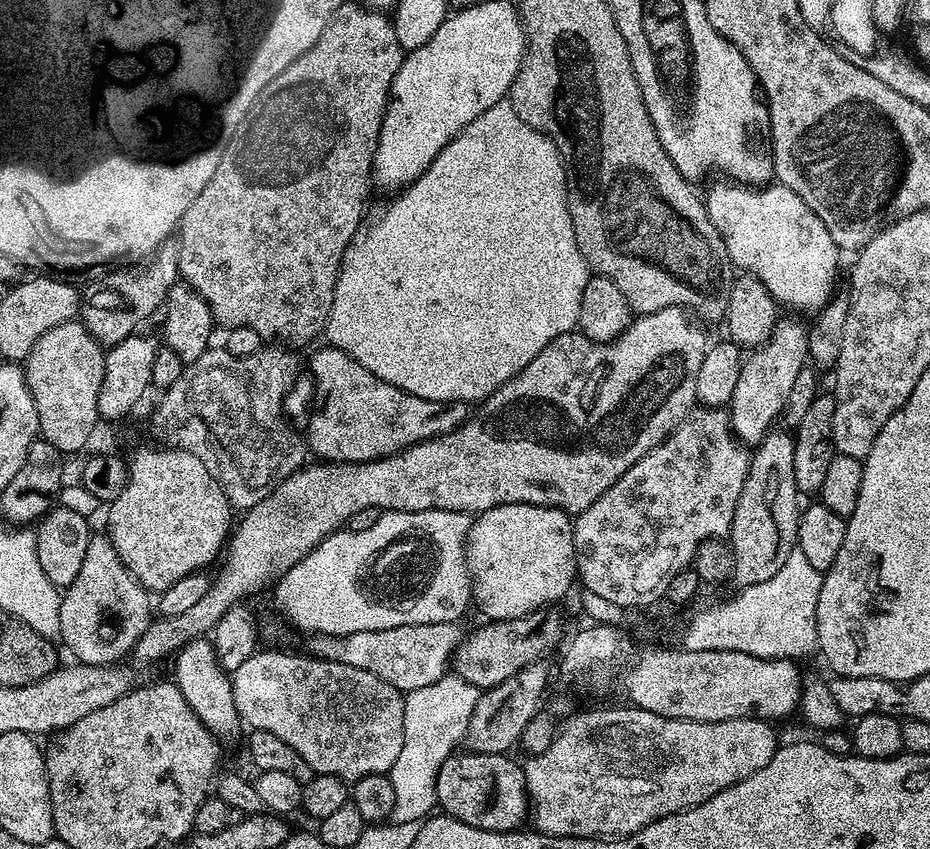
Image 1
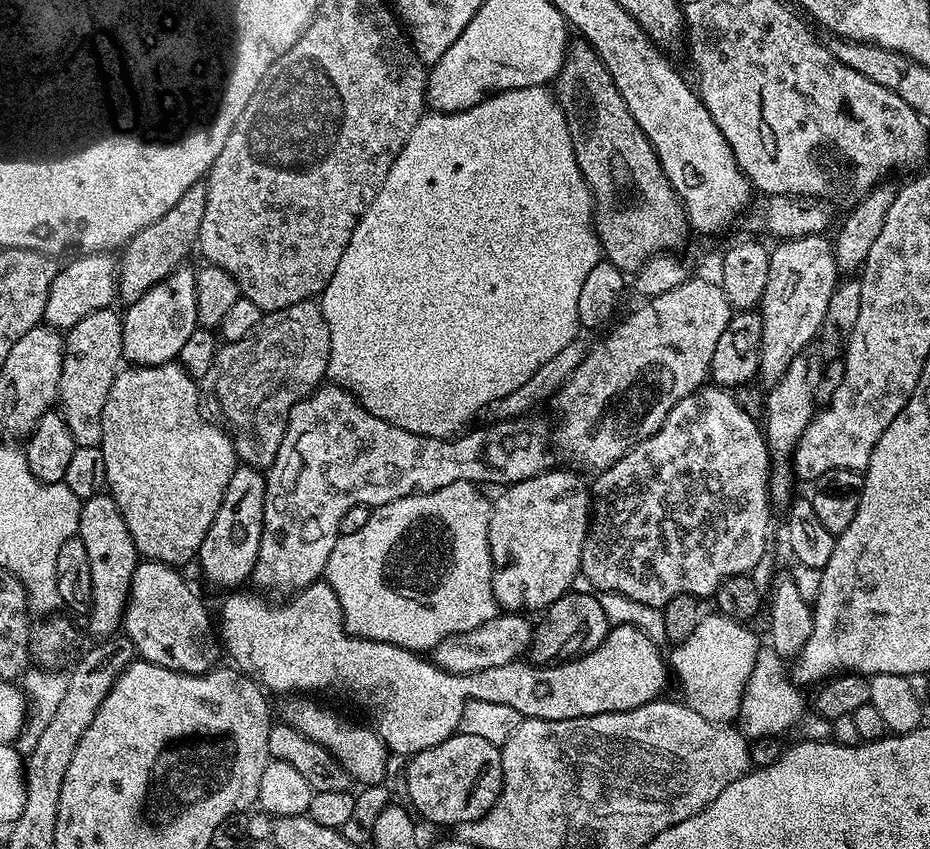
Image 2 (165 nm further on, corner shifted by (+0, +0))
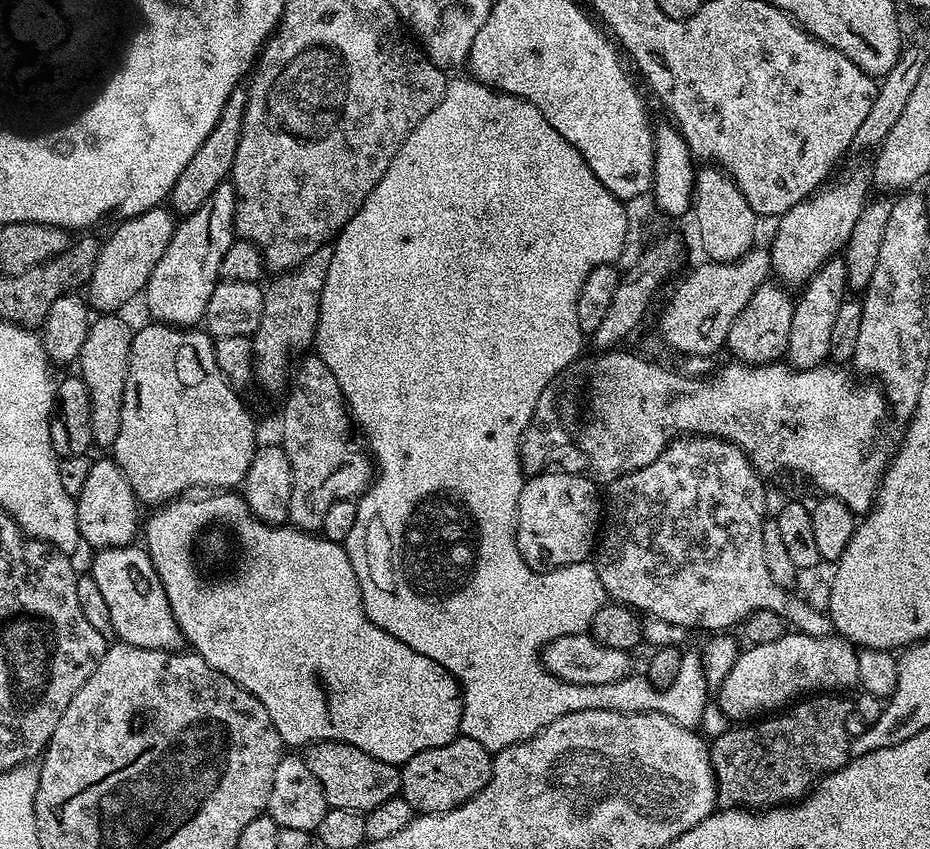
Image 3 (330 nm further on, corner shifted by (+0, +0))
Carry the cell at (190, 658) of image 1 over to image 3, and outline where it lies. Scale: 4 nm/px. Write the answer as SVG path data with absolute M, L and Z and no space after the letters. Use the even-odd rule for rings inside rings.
M138 544L97 551L90 575L110 607L113 635L123 644L142 649L179 651L184 644L181 628L170 610L165 588L147 549Z

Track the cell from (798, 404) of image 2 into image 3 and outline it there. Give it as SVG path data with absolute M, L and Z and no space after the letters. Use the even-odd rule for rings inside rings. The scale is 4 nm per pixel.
M833 258L825 262L816 273L803 285L804 292L795 297L792 309L794 318L790 318L790 342L786 353L787 363L793 369L816 368L831 357L832 343L830 334L838 314L838 306L849 295L848 271L843 259Z

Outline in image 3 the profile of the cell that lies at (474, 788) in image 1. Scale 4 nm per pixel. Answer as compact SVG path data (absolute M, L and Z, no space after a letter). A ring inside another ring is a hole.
M461 735L446 746L422 750L400 768L399 795L417 813L449 812L478 795L492 776L493 753Z

